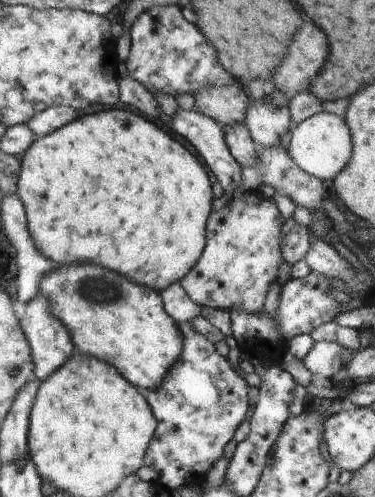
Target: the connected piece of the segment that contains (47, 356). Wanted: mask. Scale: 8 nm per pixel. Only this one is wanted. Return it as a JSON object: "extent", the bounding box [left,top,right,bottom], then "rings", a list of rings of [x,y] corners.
{"extent":[19,293,76,386],"rings":[[[40,293],[36,295],[34,300],[30,300],[23,307],[23,314],[19,316],[22,332],[30,344],[32,350],[32,360],[34,360],[34,375],[38,379],[38,386],[42,386],[42,382],[54,374],[58,368],[62,368],[70,356],[76,350],[72,342],[70,333],[66,330],[66,325],[62,324],[56,316],[52,316],[50,308],[48,308],[48,299],[44,298]]]}

